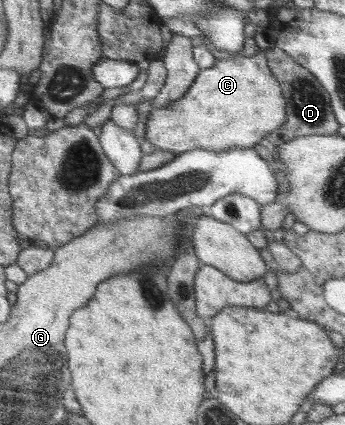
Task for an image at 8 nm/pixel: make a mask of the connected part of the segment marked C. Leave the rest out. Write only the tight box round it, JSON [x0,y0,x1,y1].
[146,27,288,156]

